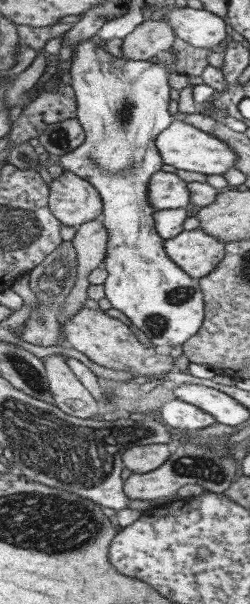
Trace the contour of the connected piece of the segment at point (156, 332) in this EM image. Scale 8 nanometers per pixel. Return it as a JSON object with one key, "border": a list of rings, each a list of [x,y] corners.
{"border":[[[85,39],[81,40],[78,44],[74,45],[74,50],[70,53],[70,61],[66,64],[66,75],[69,79],[69,84],[74,91],[75,98],[75,119],[80,123],[85,137],[81,145],[78,145],[72,152],[59,156],[59,164],[63,170],[74,173],[77,177],[89,182],[89,185],[93,189],[97,190],[97,194],[101,199],[102,213],[99,217],[103,227],[107,229],[108,242],[105,249],[105,258],[101,264],[107,271],[107,276],[102,283],[104,285],[104,297],[111,304],[111,307],[118,309],[125,315],[127,319],[133,324],[139,331],[142,331],[152,345],[169,345],[169,347],[175,347],[175,345],[182,345],[184,341],[187,341],[189,337],[197,333],[201,323],[203,321],[203,300],[200,287],[198,286],[198,280],[189,277],[182,269],[179,269],[177,265],[173,264],[173,261],[169,260],[165,250],[163,250],[163,239],[159,237],[159,234],[155,232],[155,222],[153,222],[153,213],[155,208],[149,206],[149,200],[147,200],[147,187],[149,187],[148,179],[152,173],[159,171],[161,165],[164,164],[161,161],[161,157],[158,156],[155,149],[154,139],[158,133],[161,133],[173,120],[171,117],[168,105],[169,99],[169,85],[167,84],[167,77],[169,73],[173,72],[173,64],[175,54],[171,51],[171,48],[167,50],[169,57],[163,57],[157,60],[157,63],[151,63],[147,61],[131,61],[125,58],[115,57],[109,52],[106,52],[102,48],[102,44],[97,39]]]}

